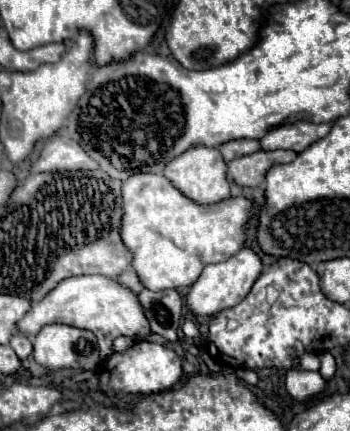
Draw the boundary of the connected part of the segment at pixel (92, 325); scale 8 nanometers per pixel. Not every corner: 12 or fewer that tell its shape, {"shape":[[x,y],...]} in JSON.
{"shape":[[100,274],[62,280],[16,322],[92,330],[114,338],[150,334],[136,294]]}

